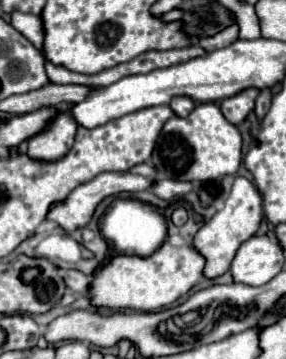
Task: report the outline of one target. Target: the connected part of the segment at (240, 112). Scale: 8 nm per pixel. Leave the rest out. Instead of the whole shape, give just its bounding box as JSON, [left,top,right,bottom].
[221,88,259,126]

